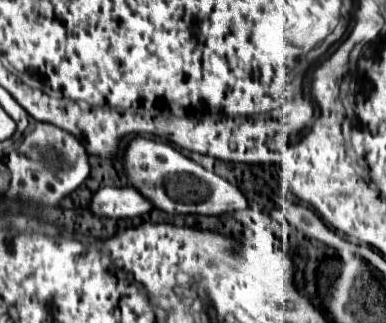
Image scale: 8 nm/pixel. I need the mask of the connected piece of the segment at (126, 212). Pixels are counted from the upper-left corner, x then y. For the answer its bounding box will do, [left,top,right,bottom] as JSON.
[90,186,152,218]

